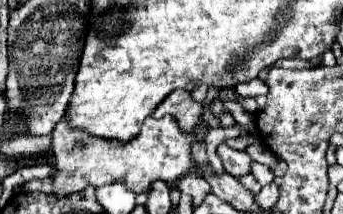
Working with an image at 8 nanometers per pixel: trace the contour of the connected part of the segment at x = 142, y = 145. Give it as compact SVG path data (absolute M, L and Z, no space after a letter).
M65 113L63 119L53 127L51 139L57 161L55 167L59 169L59 173L53 175L55 195L63 197L83 191L87 185L101 187L115 179L123 179L127 187L137 193L151 189L153 181L165 181L169 185L175 185L181 177L187 175L187 171L193 171L193 145L201 141L201 135L197 129L189 133L183 131L179 123L169 115L161 119L149 115L141 127L141 133L135 139L131 139L129 143L119 143L113 139L95 137L83 129L69 127L69 117Z

